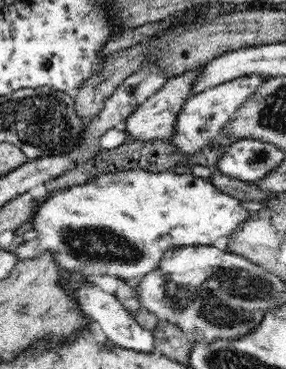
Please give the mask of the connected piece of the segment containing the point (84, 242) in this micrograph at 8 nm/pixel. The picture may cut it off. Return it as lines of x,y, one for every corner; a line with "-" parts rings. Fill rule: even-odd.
124,169
97,176
86,184
72,188
60,189
50,198
42,199
44,202
38,206
38,214
32,219
34,226
38,224
38,238
34,237
24,246
18,246
16,252
20,258
34,258
46,250
52,250
56,252
56,261
61,267
84,278
92,274
110,274
120,280
134,282
154,270
168,250
186,246
214,246
225,250
230,236
254,214
240,205
240,199
218,190
209,179
196,177
192,172
181,175
172,170
150,172
-
98,234
114,236
108,236
106,244
98,248

